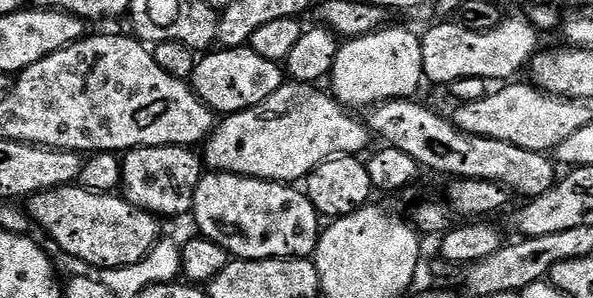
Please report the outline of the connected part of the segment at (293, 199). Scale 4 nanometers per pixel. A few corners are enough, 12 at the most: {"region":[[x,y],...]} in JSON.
{"region":[[207,173],[198,234],[237,259],[315,254],[298,186]]}

